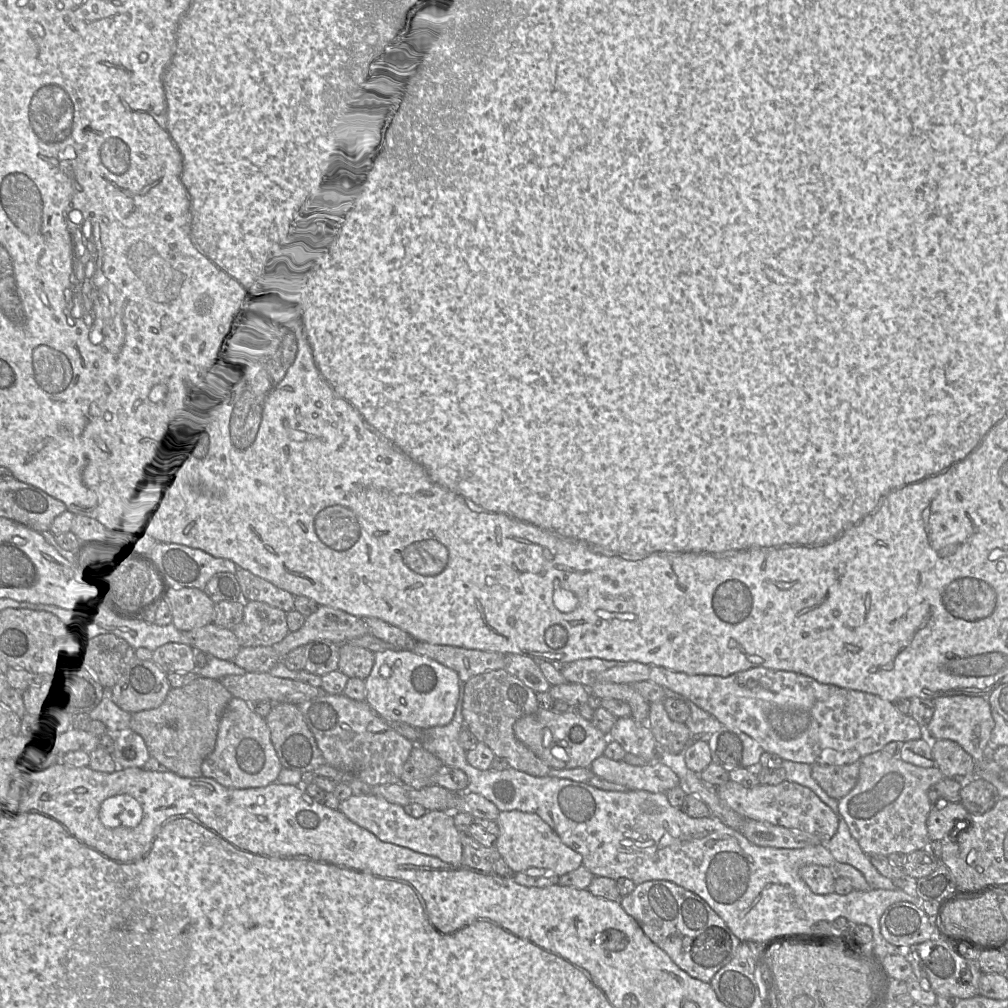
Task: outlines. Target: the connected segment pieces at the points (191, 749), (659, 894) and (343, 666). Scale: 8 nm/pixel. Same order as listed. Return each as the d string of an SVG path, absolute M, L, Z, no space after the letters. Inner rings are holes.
M197 677L191 683L171 688L157 708L131 714L130 729L144 740L150 756L167 770L185 778L199 778L202 762L215 747L221 716L232 694L219 680Z
M650 880L638 884L632 893L621 897L620 905L641 927L645 935L691 977L710 983L714 975L735 956L741 941L726 923L697 894L666 880Z
M349 642L339 644L338 670L349 678L366 680L374 665L374 652Z

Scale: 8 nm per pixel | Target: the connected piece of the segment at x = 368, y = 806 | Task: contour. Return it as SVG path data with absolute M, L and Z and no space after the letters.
M353 794L340 802L338 810L383 842L430 855L449 864L462 864L462 833L455 827L453 812L431 810L419 818L414 818L409 816L402 806L390 803L382 796L374 794L362 796Z

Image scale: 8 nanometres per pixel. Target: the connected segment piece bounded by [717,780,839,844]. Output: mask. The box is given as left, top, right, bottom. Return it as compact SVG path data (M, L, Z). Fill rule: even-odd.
M788 780L777 785L759 784L753 788L745 788L739 783L728 781L717 787L717 793L722 802L745 819L801 831L815 836L821 844L829 842L838 829L837 815L828 805L811 789Z

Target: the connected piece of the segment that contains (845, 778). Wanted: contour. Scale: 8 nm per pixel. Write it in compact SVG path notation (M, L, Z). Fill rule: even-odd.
M860 760L846 765L813 764L812 777L831 798L839 801L857 784Z

